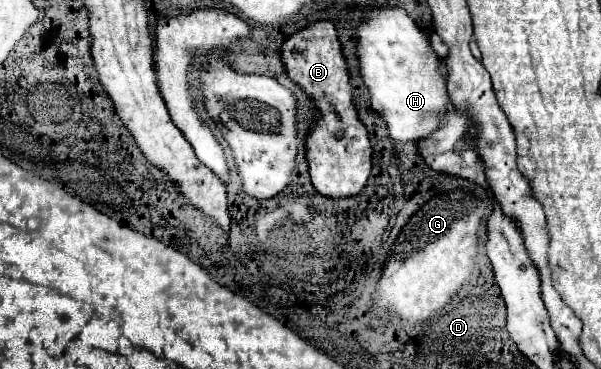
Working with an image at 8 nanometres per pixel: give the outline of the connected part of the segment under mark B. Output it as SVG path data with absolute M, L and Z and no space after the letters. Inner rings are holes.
M329 21L309 25L283 43L281 55L289 77L315 99L315 105L321 111L319 121L307 137L307 161L313 187L323 197L355 197L367 187L373 167L373 149L367 127L361 123L355 109L355 87L351 85L349 63L341 51L335 27Z

